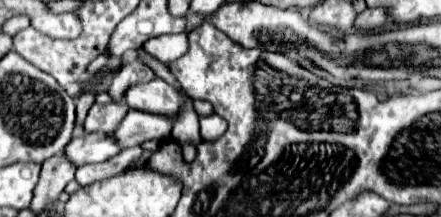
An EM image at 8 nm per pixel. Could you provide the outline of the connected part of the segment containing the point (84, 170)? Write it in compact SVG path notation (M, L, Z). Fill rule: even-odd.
M130 147L130 149L124 149L122 153L118 153L116 157L108 159L108 161L102 161L102 163L88 163L88 165L80 165L76 169L76 181L80 185L90 185L94 181L100 181L100 179L106 179L106 177L112 177L112 175L118 175L120 171L128 169L132 165L132 161L136 157L142 155L142 147Z

